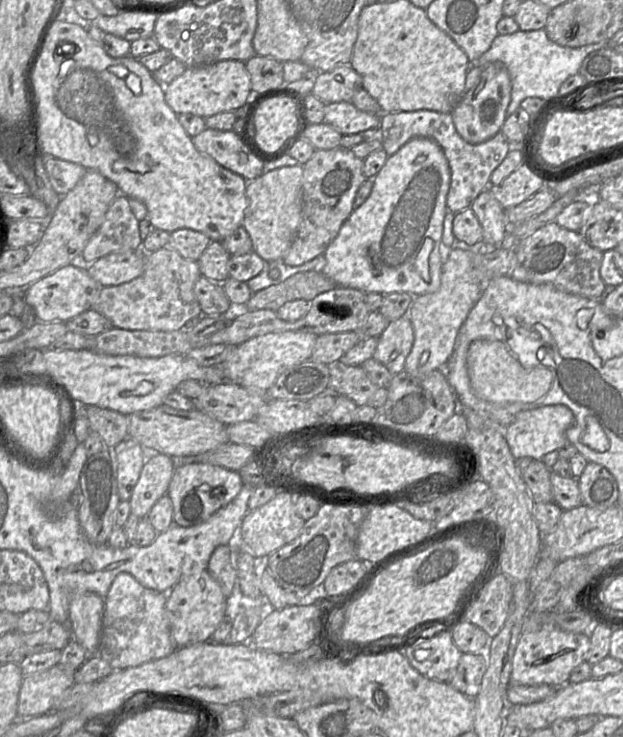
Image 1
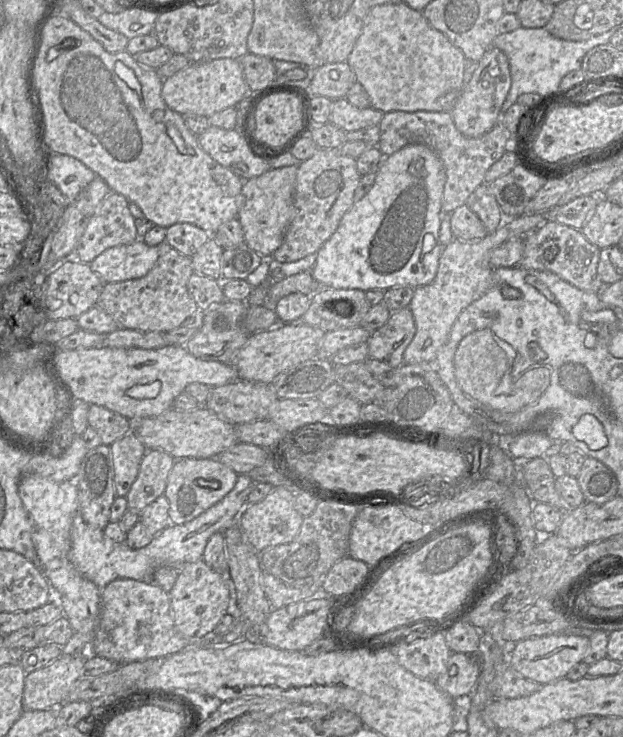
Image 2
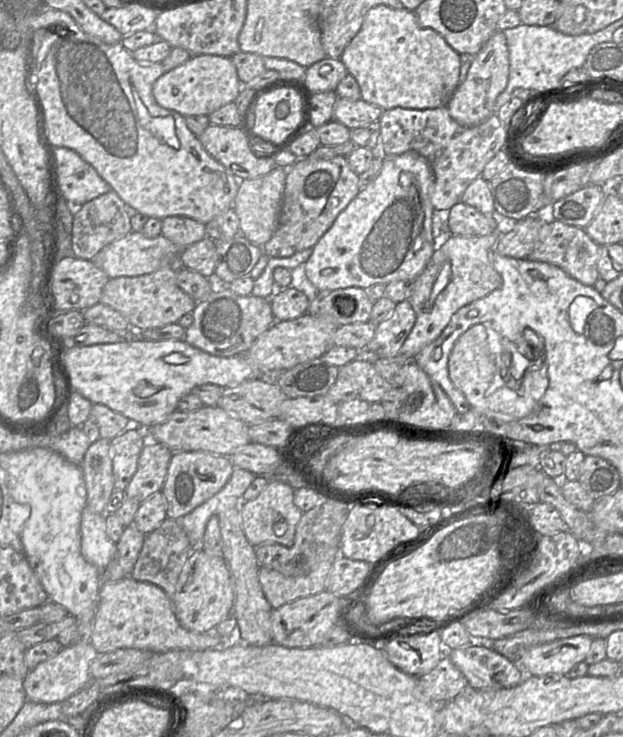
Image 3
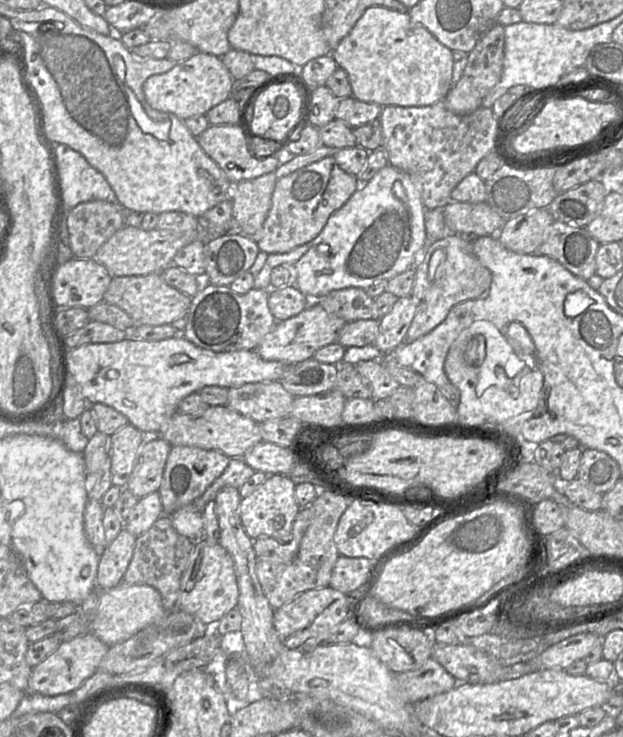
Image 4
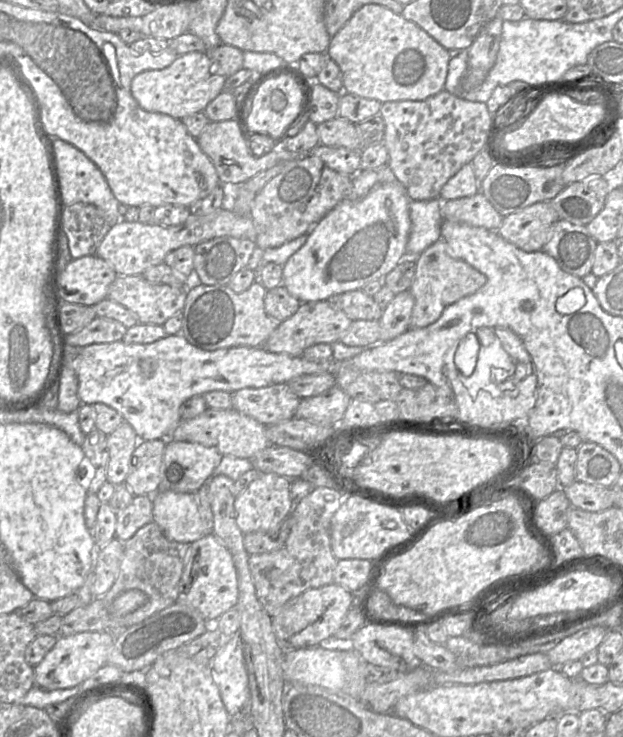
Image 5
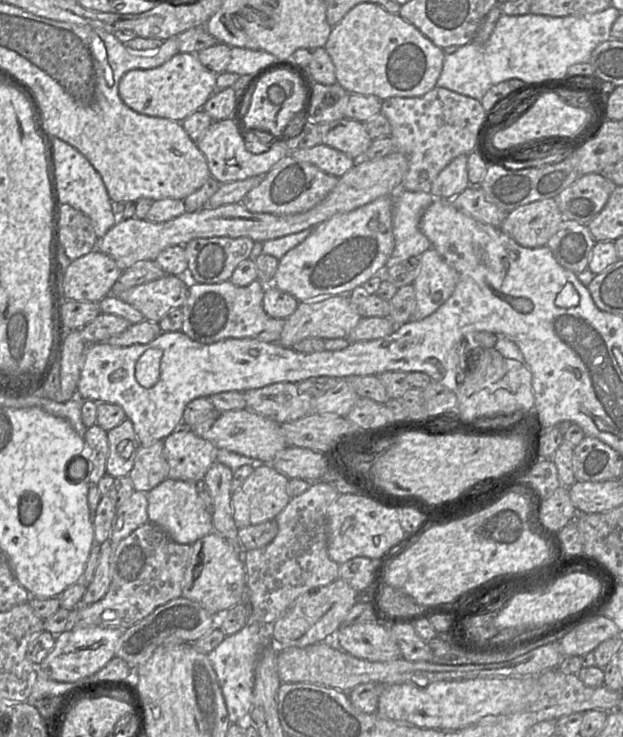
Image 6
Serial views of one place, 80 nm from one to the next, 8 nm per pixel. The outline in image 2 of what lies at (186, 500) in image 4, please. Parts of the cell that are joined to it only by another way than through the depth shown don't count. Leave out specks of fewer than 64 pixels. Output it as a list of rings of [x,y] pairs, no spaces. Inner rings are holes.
[[[216,458],[175,459],[163,493],[169,503],[169,522],[181,525],[195,519],[227,495],[235,486],[237,478],[238,474],[234,470]]]

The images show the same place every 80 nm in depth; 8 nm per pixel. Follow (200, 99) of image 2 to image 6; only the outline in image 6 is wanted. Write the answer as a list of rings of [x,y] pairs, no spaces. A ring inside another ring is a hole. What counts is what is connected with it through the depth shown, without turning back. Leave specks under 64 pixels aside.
[[[179,52],[156,68],[126,72],[119,82],[118,93],[122,102],[137,113],[182,122],[203,108],[214,93],[217,75],[206,68],[196,54]]]

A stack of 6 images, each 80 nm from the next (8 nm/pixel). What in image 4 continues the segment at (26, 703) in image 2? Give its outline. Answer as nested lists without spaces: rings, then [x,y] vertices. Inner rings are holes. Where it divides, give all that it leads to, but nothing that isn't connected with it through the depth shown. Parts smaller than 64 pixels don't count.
[[[91,632],[61,642],[55,652],[32,668],[28,691],[26,692],[38,693],[44,696],[57,696],[75,691],[99,669],[100,662],[108,649],[109,647]]]

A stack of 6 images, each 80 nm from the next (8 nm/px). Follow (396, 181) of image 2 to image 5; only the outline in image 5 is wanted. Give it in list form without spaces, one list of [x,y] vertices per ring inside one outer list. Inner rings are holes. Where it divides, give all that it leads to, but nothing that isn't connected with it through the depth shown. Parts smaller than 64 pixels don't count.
[[[399,182],[378,184],[359,200],[345,198],[310,230],[306,243],[283,265],[282,285],[303,303],[331,300],[383,279],[406,253],[410,201]]]

